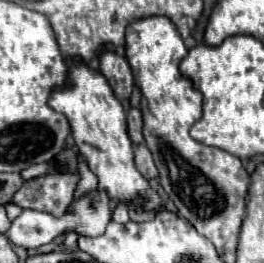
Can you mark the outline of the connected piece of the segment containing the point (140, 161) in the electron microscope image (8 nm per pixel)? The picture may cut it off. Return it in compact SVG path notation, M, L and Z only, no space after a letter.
M139 143L135 147L135 165L137 165L137 169L141 171L141 175L145 179L155 179L157 177L157 167L155 167L151 151L147 149L145 143Z

